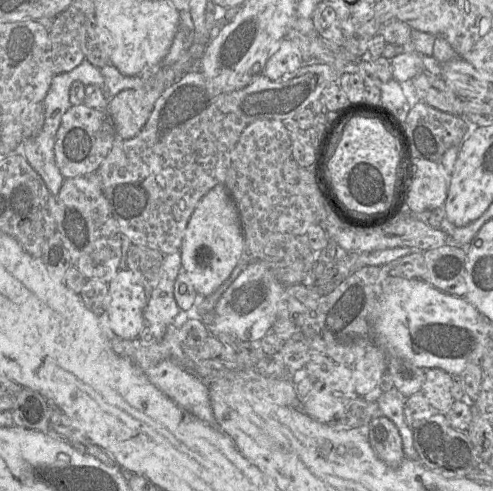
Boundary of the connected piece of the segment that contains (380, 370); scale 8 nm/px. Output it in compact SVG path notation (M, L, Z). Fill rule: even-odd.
M370 346L365 355L353 366L356 394L364 397L378 386L385 373L386 361L383 349L379 346Z

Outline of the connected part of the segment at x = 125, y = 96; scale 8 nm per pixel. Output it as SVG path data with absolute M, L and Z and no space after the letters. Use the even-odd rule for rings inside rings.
M126 89L110 98L106 111L114 124L116 137L135 137L147 122L156 100L166 89Z

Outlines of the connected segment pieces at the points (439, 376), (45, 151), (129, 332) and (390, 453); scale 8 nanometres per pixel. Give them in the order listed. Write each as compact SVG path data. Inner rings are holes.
M426 369L425 381L421 389L432 408L445 415L454 401L451 394L452 378L451 374L442 369Z
M45 112L41 132L35 137L24 138L20 147L20 153L42 178L53 196L58 195L65 179L57 167L54 156L56 134L61 119L62 117L58 118L54 113Z
M120 270L108 283L108 315L112 336L133 340L145 326L146 294L144 287L129 270Z
M384 415L375 416L368 423L368 440L378 458L390 467L398 467L406 458L399 430Z

